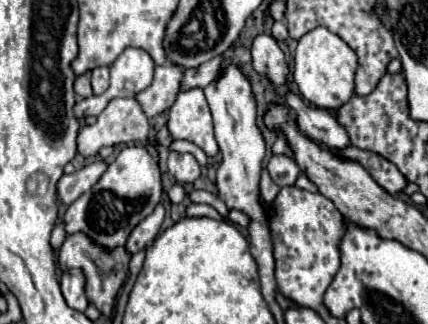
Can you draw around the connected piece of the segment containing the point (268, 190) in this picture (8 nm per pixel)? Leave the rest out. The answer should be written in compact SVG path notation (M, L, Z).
M262 169L260 179L260 193L262 199L264 199L266 203L272 203L272 199L276 199L278 191L280 191L280 187L270 179L267 169Z

